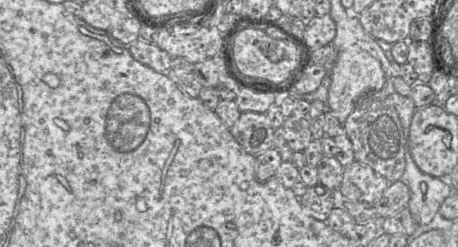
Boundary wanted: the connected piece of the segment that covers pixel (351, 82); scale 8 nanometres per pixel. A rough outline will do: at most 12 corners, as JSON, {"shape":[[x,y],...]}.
{"shape":[[340,52],[326,110],[341,124],[386,75],[366,52]]}

